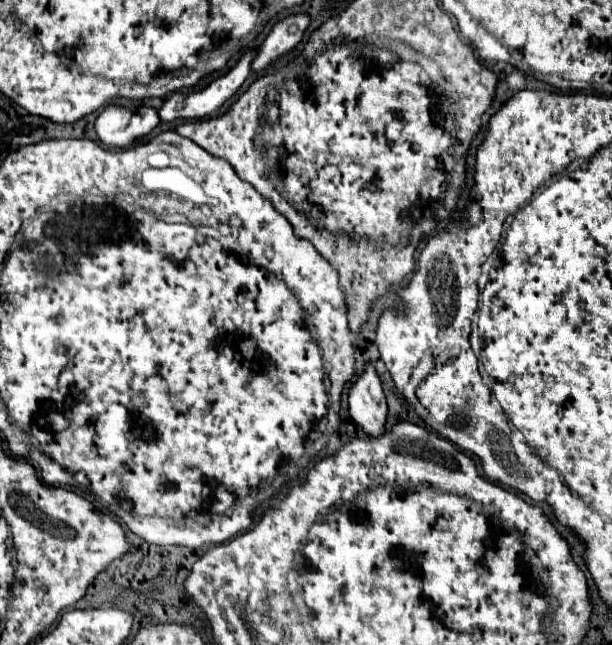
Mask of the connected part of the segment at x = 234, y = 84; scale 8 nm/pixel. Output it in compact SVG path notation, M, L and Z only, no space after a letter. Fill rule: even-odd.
M256 50L246 52L230 72L226 72L224 76L218 76L204 90L188 92L188 94L174 92L164 102L164 106L158 110L160 122L172 122L172 120L178 120L178 118L198 120L198 118L206 118L206 116L214 114L244 84L244 80L250 74L250 62L252 62L254 56L256 56ZM178 102L184 102L184 106L178 108Z

